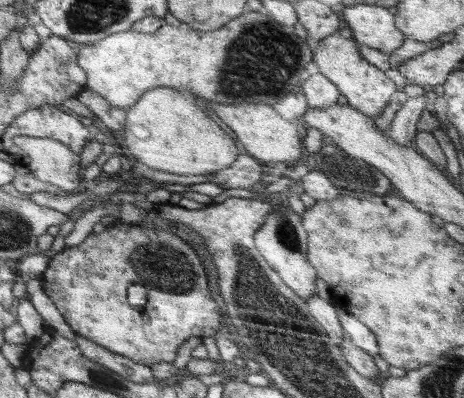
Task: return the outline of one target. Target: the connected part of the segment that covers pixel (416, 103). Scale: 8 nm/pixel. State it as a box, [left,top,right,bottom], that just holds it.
[385,93,426,145]

